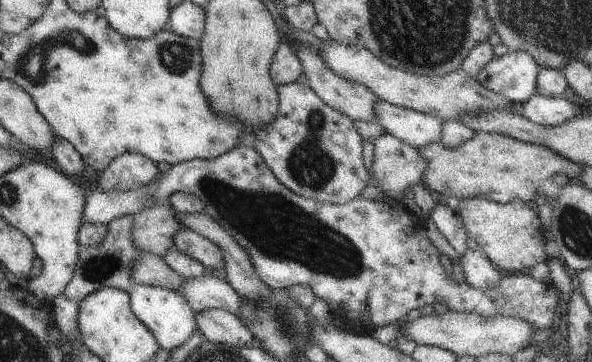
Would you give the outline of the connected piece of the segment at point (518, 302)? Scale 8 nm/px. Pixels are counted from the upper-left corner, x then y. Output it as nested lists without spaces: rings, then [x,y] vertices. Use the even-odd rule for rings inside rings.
[[[239,144],[236,147],[233,147],[228,152],[217,156],[214,159],[194,159],[188,162],[177,164],[173,166],[169,171],[167,171],[164,176],[162,176],[162,180],[160,182],[156,182],[156,184],[150,184],[150,186],[142,186],[142,188],[138,188],[138,190],[130,190],[130,192],[124,192],[124,190],[110,190],[110,192],[100,192],[100,189],[96,189],[93,194],[87,198],[86,206],[83,212],[82,222],[88,222],[88,224],[102,224],[104,228],[112,222],[112,220],[116,220],[124,215],[135,215],[136,213],[140,212],[141,210],[148,209],[149,207],[153,207],[156,204],[161,204],[167,201],[168,196],[172,196],[174,192],[184,192],[186,194],[191,194],[197,196],[204,204],[205,212],[208,213],[208,216],[211,216],[238,244],[240,248],[244,250],[246,256],[252,261],[254,265],[256,274],[258,278],[267,284],[269,287],[274,288],[290,288],[291,286],[296,286],[300,284],[308,284],[310,288],[314,290],[314,294],[318,296],[320,299],[325,300],[329,306],[329,310],[332,313],[333,317],[341,316],[343,318],[348,318],[348,320],[356,320],[356,322],[362,322],[364,324],[364,328],[366,326],[375,326],[376,328],[382,328],[387,326],[388,324],[396,323],[400,319],[402,319],[410,310],[414,310],[414,308],[421,308],[426,305],[433,305],[436,302],[444,302],[444,304],[448,305],[448,308],[451,311],[456,312],[465,312],[466,314],[473,314],[476,316],[481,317],[495,317],[496,315],[500,316],[512,316],[522,318],[522,320],[526,320],[526,322],[530,322],[534,328],[536,328],[536,332],[534,332],[534,340],[532,340],[531,346],[538,346],[538,344],[542,344],[542,342],[546,342],[548,340],[548,336],[550,336],[550,328],[552,328],[553,323],[557,322],[557,315],[558,311],[556,306],[558,306],[558,292],[556,292],[556,287],[551,282],[542,282],[540,280],[535,280],[530,273],[520,273],[514,274],[513,276],[506,276],[500,279],[500,284],[496,285],[494,290],[476,290],[476,288],[472,288],[468,282],[462,282],[462,286],[458,285],[458,282],[454,280],[454,276],[452,274],[448,274],[446,270],[440,264],[440,252],[438,252],[438,248],[434,246],[434,244],[430,243],[430,238],[426,235],[426,230],[424,226],[419,224],[419,218],[417,215],[410,213],[405,204],[392,201],[392,200],[383,200],[383,201],[376,201],[376,200],[368,200],[362,198],[361,196],[357,196],[355,199],[350,200],[350,202],[346,202],[343,205],[335,205],[332,203],[325,203],[315,200],[310,200],[309,198],[304,198],[303,196],[298,196],[294,194],[289,188],[286,188],[279,180],[278,177],[268,168],[266,162],[262,156],[260,156],[259,151],[257,151],[254,147],[247,145],[247,144]]]

